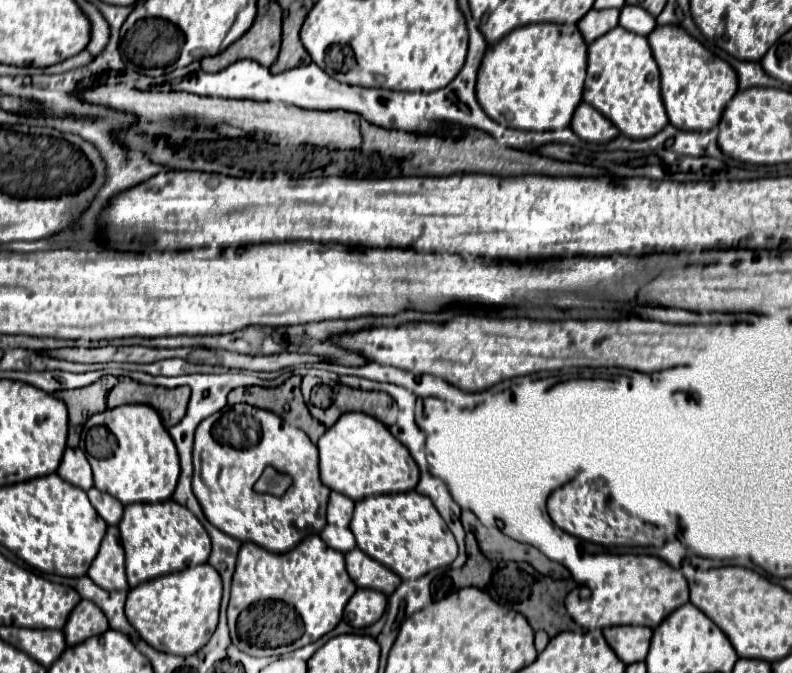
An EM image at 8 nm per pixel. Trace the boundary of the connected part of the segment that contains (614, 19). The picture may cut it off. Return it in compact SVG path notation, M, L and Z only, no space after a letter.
M617 8L591 10L591 12L587 12L587 16L583 16L583 20L579 20L577 26L579 26L585 42L591 44L597 38L601 38L603 34L607 34L609 30L613 30L615 26L619 26L619 10Z

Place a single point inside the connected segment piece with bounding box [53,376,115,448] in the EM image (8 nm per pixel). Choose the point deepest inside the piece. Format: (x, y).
(82, 403)

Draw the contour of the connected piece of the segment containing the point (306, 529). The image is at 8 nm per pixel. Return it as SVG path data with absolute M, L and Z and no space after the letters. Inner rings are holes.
M249 404L225 406L223 410L205 418L195 430L193 492L203 508L203 514L215 528L241 542L255 542L269 552L281 554L295 548L305 536L319 534L327 524L325 508L331 490L325 484L321 484L317 464L317 446L311 440L307 440L307 434L299 432L299 428L283 424L279 416L263 408L255 408ZM267 466L273 466L277 472L291 478L291 486L281 498L271 494L257 494L253 490L253 484L259 480Z

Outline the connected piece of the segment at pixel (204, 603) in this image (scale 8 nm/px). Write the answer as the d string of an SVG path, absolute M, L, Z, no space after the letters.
M199 564L175 574L147 580L129 590L125 614L135 630L155 650L167 654L195 654L217 628L221 604L221 576L211 564Z

